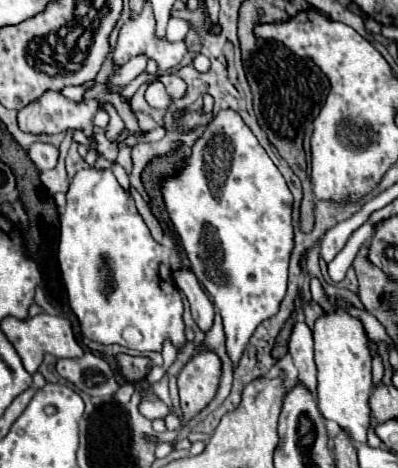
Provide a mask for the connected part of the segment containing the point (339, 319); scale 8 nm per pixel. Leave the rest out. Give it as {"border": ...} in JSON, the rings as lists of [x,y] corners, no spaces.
{"border":[[[342,305],[316,319],[314,333],[314,361],[318,367],[318,409],[326,419],[336,421],[348,429],[354,441],[366,441],[370,423],[368,397],[372,393],[370,375],[370,347],[362,321],[352,317]]]}

